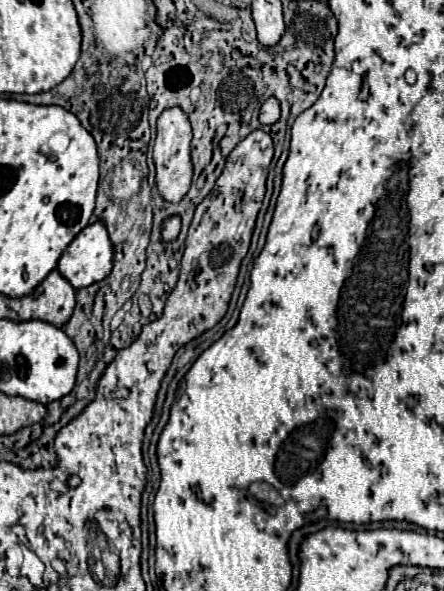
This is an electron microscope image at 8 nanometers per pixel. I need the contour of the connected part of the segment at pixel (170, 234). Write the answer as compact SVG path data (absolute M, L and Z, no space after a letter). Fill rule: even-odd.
M170 215L168 219L164 219L162 225L162 239L164 241L174 241L180 233L180 217L178 215Z

